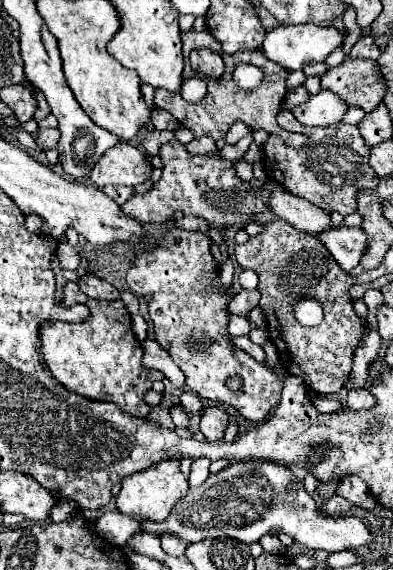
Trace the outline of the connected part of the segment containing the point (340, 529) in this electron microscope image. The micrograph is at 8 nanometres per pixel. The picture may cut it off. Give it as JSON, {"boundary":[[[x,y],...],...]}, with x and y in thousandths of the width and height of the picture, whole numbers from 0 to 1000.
{"boundary":[[[621,807],[575,818],[555,832],[534,832],[514,853],[483,856],[412,916],[346,916],[336,905],[290,895],[265,898],[244,912],[244,933],[260,933],[260,944],[280,954],[321,954],[321,947],[346,933],[372,933],[387,940],[443,937],[473,954],[560,940],[646,954],[677,937],[723,933],[779,961],[814,961],[830,968],[906,965],[952,947],[936,923],[911,905],[809,905],[804,884],[774,860],[768,842],[758,842],[728,818],[687,807]]]}

